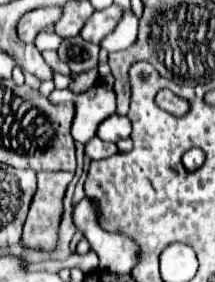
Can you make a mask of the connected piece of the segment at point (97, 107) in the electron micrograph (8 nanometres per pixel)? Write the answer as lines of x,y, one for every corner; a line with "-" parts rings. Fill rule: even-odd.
94,86
88,92
74,96
76,116
72,122
72,138
86,144
96,136
102,120
116,114
116,94
112,88

